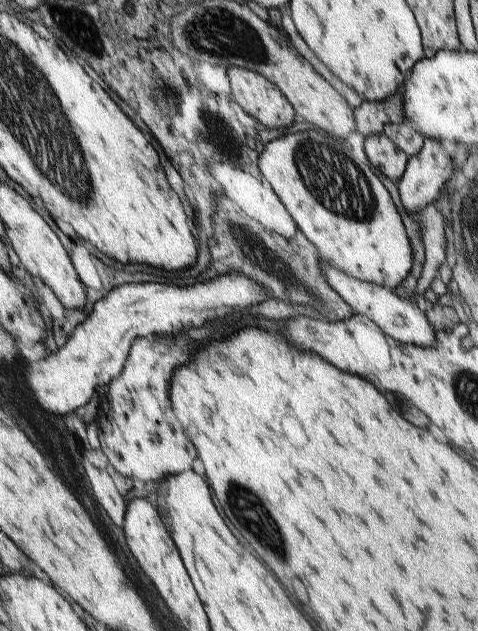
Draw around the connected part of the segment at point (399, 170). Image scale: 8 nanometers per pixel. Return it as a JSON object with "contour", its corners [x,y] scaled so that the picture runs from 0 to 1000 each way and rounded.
{"contour":[[[803,211],[764,219],[772,252],[787,265],[822,287],[833,288],[847,274],[854,246],[839,239]]]}

